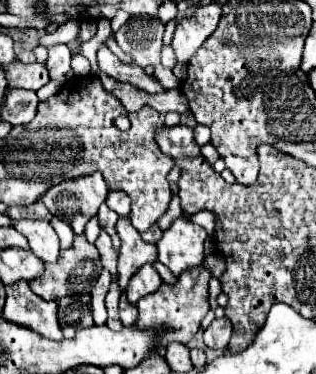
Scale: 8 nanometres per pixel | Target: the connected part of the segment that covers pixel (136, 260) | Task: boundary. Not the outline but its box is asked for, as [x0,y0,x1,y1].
[115,215,157,289]

